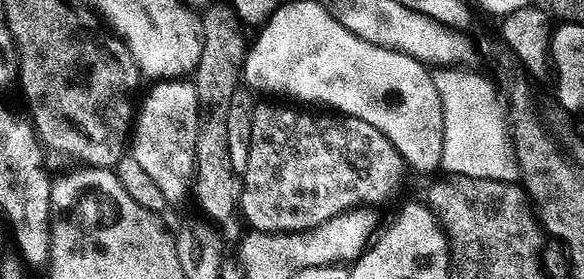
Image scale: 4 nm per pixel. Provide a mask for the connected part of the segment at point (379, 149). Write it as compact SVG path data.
M266 100L263 106L253 107L250 113L251 120L251 140L248 144L248 162L247 168L240 174L240 214L246 217L247 227L255 230L266 230L270 234L279 232L293 232L295 230L310 230L322 222L328 221L329 218L335 218L336 215L343 213L351 208L357 207L358 202L366 194L366 181L370 178L370 190L380 197L386 198L402 182L402 177L408 174L406 161L396 152L394 145L372 124L364 124L364 120L359 118L350 118L347 116L331 116L329 113L310 112L314 114L305 114L305 109L294 108L298 110L289 110L286 106L273 106L273 101Z

